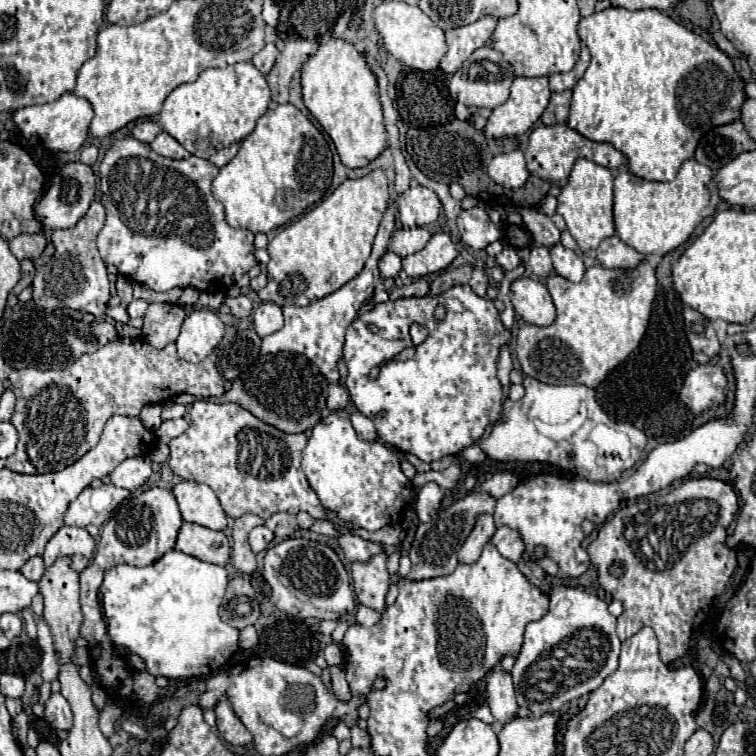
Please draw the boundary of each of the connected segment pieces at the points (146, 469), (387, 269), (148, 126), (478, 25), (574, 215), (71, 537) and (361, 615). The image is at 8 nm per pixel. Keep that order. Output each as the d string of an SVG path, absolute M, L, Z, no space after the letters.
M133 456L123 460L111 474L111 482L119 488L125 490L135 490L139 488L147 478L151 476L151 460L149 456Z
M387 250L385 256L381 256L381 260L379 260L379 270L381 270L383 278L395 278L401 270L401 258L395 252Z
M145 120L145 122L135 124L133 130L131 130L131 136L133 136L133 138L137 138L139 142L147 142L147 144L149 144L157 134L159 134L159 126L157 126L155 122L151 122L151 120Z
M483 16L481 20L467 24L467 26L459 26L453 30L447 30L447 46L449 52L445 54L445 58L441 60L439 68L447 74L457 72L457 68L461 68L461 64L481 46L491 42L493 36L493 28L497 26L497 18L495 16Z
M577 160L573 166L573 172L569 176L569 182L561 188L561 194L557 198L557 214L563 216L567 230L579 244L583 252L595 250L601 240L615 234L615 222L613 222L613 174L609 168L603 168L589 160Z
M63 526L45 546L45 554L43 554L43 562L45 568L53 566L57 558L61 556L75 556L81 554L87 560L93 558L93 550L95 550L95 540L83 530L83 528L75 528L75 526Z
M359 606L359 610L357 610L355 618L357 618L357 622L359 622L359 624L363 624L363 626L373 626L373 624L377 624L377 620L379 620L379 612L377 612L377 610L373 610L373 608Z

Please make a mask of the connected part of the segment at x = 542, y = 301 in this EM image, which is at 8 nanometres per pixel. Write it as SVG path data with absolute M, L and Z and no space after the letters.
M519 278L511 284L511 304L515 312L529 324L549 326L555 320L555 306L549 290L533 278Z

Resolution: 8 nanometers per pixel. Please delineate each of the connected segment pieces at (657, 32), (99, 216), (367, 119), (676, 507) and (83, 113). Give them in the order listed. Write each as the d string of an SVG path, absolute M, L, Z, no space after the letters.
M607 8L603 12L595 12L589 18L581 18L579 22L579 36L581 40L587 44L589 52L591 52L591 64L585 72L585 76L575 84L573 88L573 100L571 100L571 112L569 112L569 120L567 126L573 128L575 132L579 132L581 136L595 140L595 142L609 142L613 144L619 152L623 152L629 160L629 172L633 172L639 178L645 180L657 180L657 182L665 182L665 180L673 180L679 172L679 166L693 158L693 152L701 140L701 136L705 132L709 132L709 128L717 128L717 126L725 126L731 124L733 120L741 120L741 106L747 98L745 94L745 82L739 76L733 60L729 56L725 56L723 50L719 50L717 46L709 44L707 40L703 40L697 32L673 22L669 16L661 14L659 10L627 10L627 8Z
M93 202L89 212L77 222L77 226L69 230L55 230L51 240L55 246L53 258L41 266L33 278L33 302L39 308L55 310L61 306L69 306L75 310L91 312L95 316L111 316L115 322L129 322L129 316L121 318L121 310L107 308L109 300L109 278L107 268L101 262L97 252L97 234L105 226L105 208L101 202Z
M337 36L319 42L315 54L303 64L301 88L307 110L331 136L345 166L367 166L383 152L387 144L387 132L385 120L381 116L377 76L373 76L373 68L369 68L365 56L361 56L361 52L351 42Z
M689 478L667 492L647 498L651 500L637 500L633 510L625 506L607 520L587 552L597 566L599 586L625 606L625 612L617 618L617 636L625 640L637 634L643 626L653 628L659 640L659 656L669 664L687 652L693 628L705 620L713 600L725 592L737 568L735 552L725 548L723 542L727 526L739 510L739 502L729 484L713 478Z
M65 92L55 102L27 106L13 114L13 122L19 126L19 130L23 132L23 136L27 138L29 144L41 142L45 148L55 150L55 152L81 150L85 138L89 136L91 120L93 120L93 106L89 104L89 100L85 100L73 92Z

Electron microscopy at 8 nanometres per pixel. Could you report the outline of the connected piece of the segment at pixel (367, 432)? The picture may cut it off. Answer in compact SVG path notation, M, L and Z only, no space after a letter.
M355 412L351 414L351 424L355 428L355 432L359 434L359 438L363 440L377 440L377 430L375 430L375 424L373 420L369 420L367 416L363 416L361 412Z

